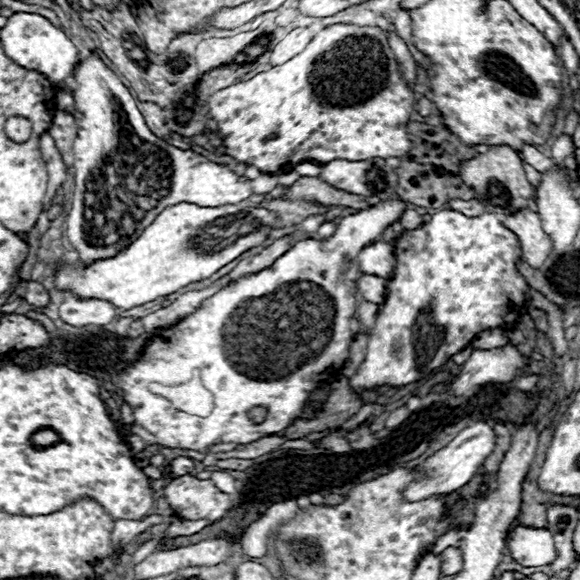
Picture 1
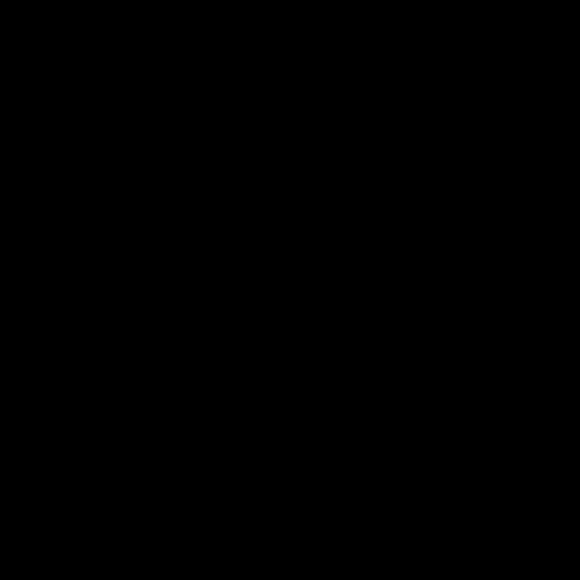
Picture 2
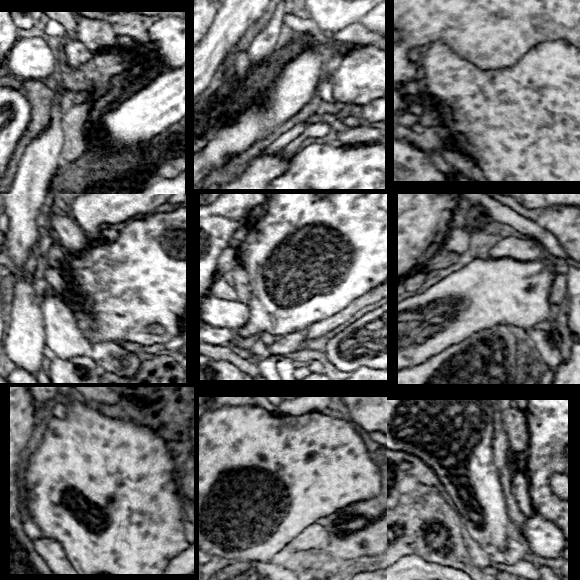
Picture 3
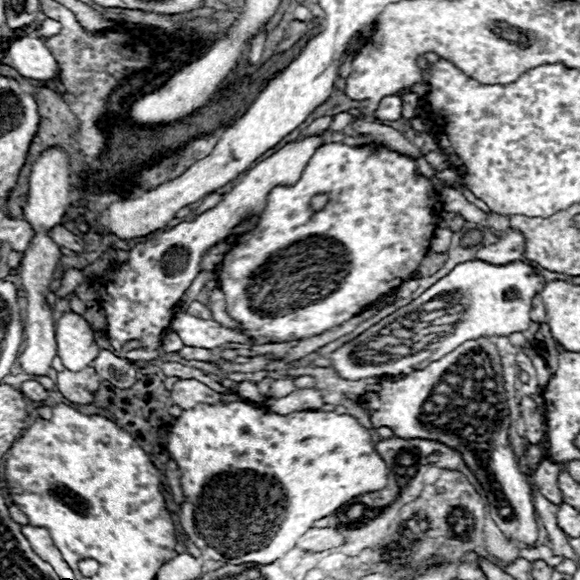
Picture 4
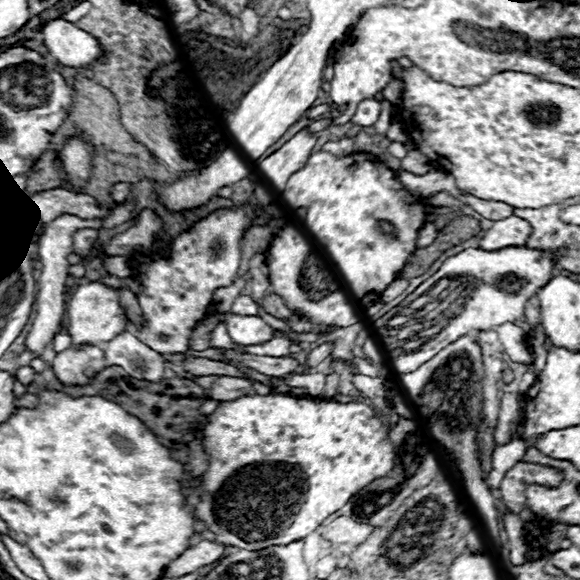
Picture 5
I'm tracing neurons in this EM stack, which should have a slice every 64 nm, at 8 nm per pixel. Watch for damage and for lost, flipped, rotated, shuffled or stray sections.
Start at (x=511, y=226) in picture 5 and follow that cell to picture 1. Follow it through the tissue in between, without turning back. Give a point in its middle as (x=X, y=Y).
(x=77, y=310)

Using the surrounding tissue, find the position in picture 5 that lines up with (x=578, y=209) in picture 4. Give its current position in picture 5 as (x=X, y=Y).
(x=575, y=203)

